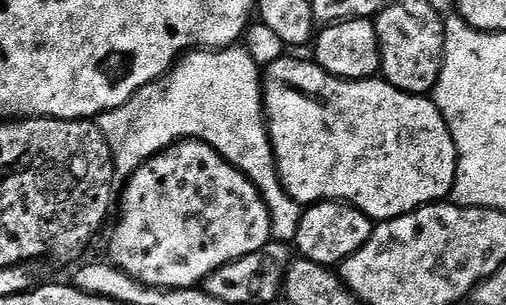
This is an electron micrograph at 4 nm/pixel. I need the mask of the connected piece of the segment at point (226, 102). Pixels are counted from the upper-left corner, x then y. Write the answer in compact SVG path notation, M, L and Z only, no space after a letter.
M260 22L252 23L247 28L243 44L246 44L248 51L236 44L221 50L197 49L184 54L163 77L141 88L129 101L121 104L121 108L100 114L97 125L111 150L111 161L116 171L123 176L129 176L145 160L184 138L195 138L209 144L230 166L237 167L258 188L271 217L272 239L291 244L297 236L301 206L287 195L279 180L279 170L275 167L275 154L271 151L271 139L265 123L261 83L261 66L281 58L285 47L281 38L274 35L268 25Z

